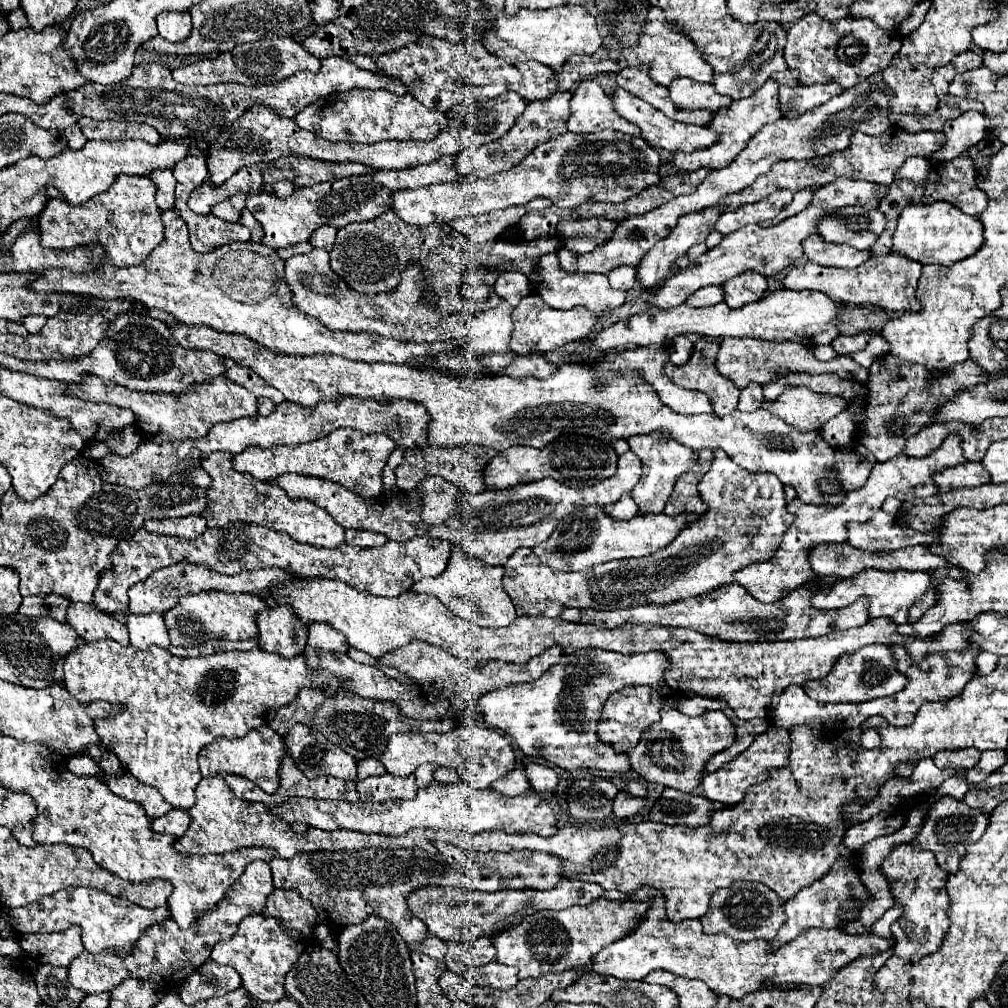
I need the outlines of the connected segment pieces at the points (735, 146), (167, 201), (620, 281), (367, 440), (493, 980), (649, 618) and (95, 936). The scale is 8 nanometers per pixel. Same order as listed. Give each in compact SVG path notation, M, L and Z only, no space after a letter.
M790 69L774 73L774 75L770 75L770 79L754 95L750 95L746 99L732 101L730 107L716 111L714 119L706 127L712 129L714 133L718 133L720 139L714 145L710 145L706 149L700 149L700 151L694 151L694 153L674 151L672 153L674 169L678 169L678 171L694 171L694 169L702 169L702 167L722 169L722 167L730 165L734 161L734 157L746 147L750 137L754 137L764 125L774 123L774 121L778 121L782 117L780 111L778 111L778 103L776 103L778 101L778 87L780 85L796 85L796 83L798 83L798 75L794 75L794 71L790 71Z
M170 169L150 173L150 179L156 183L156 205L160 209L174 209L174 187L176 179Z
M616 267L614 271L610 271L608 275L610 279L610 285L614 289L622 289L622 291L628 291L634 287L636 279L634 279L634 267Z
M334 429L324 439L302 445L278 445L272 449L246 447L242 453L232 457L232 467L240 473L250 473L258 481L272 481L284 473L300 473L330 479L362 497L378 497L382 493L382 469L394 449L394 441L386 435L366 435L354 429Z
M492 961L482 965L482 981L484 977L488 987L514 987L514 983L518 983L518 969Z
M808 581L800 585L798 589L790 591L786 599L780 599L778 603L762 603L746 593L740 585L722 585L720 589L714 589L712 593L680 599L666 605L644 605L634 609L622 609L622 611L594 611L594 609L570 609L566 607L560 617L564 621L576 621L576 623L594 623L598 627L614 629L622 623L654 623L654 625L670 625L670 627L684 627L698 631L708 637L718 637L724 641L786 641L786 639L802 639L802 637L818 637L840 629L860 627L868 621L868 607L870 599L858 597L852 605L832 611L820 611L810 605L810 599L830 585L824 585L820 581Z
M68 887L62 891L56 891L54 895L46 895L32 905L8 909L6 919L20 935L54 933L54 931L64 931L70 925L78 925L82 929L82 941L86 951L100 953L104 949L116 949L126 953L132 949L138 935L146 927L164 921L168 915L170 915L170 909L166 905L158 909L144 909L126 899L116 899L104 891L94 891L90 887Z

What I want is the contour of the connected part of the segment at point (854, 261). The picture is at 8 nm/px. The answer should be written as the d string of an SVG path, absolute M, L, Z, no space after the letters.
M820 235L806 237L802 245L810 261L818 265L828 265L828 267L854 269L872 257L870 251L860 251L860 249L854 249L850 245L840 245L840 243L828 243Z

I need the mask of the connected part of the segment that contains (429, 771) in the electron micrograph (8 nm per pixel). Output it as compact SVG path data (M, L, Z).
M434 763L420 765L420 767L414 771L414 775L416 775L416 785L418 785L418 787L430 785L430 781L434 779L434 771L436 771L436 769L438 769L438 765L434 765Z

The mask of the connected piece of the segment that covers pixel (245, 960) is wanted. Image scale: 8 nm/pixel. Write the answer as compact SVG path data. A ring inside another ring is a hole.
M248 915L240 921L238 931L232 939L216 943L212 949L212 959L220 965L232 965L240 977L242 987L260 1001L278 1001L284 997L284 977L296 963L298 955L306 949L302 933L284 927L280 919L270 919L264 915Z

